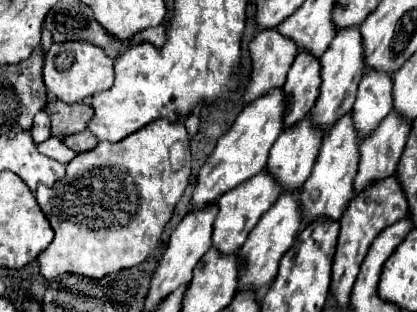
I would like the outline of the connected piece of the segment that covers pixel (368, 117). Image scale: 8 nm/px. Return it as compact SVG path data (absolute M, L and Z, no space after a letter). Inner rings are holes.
M368 72L364 74L356 102L352 108L352 122L358 136L368 138L392 112L392 80L384 76L384 72Z

